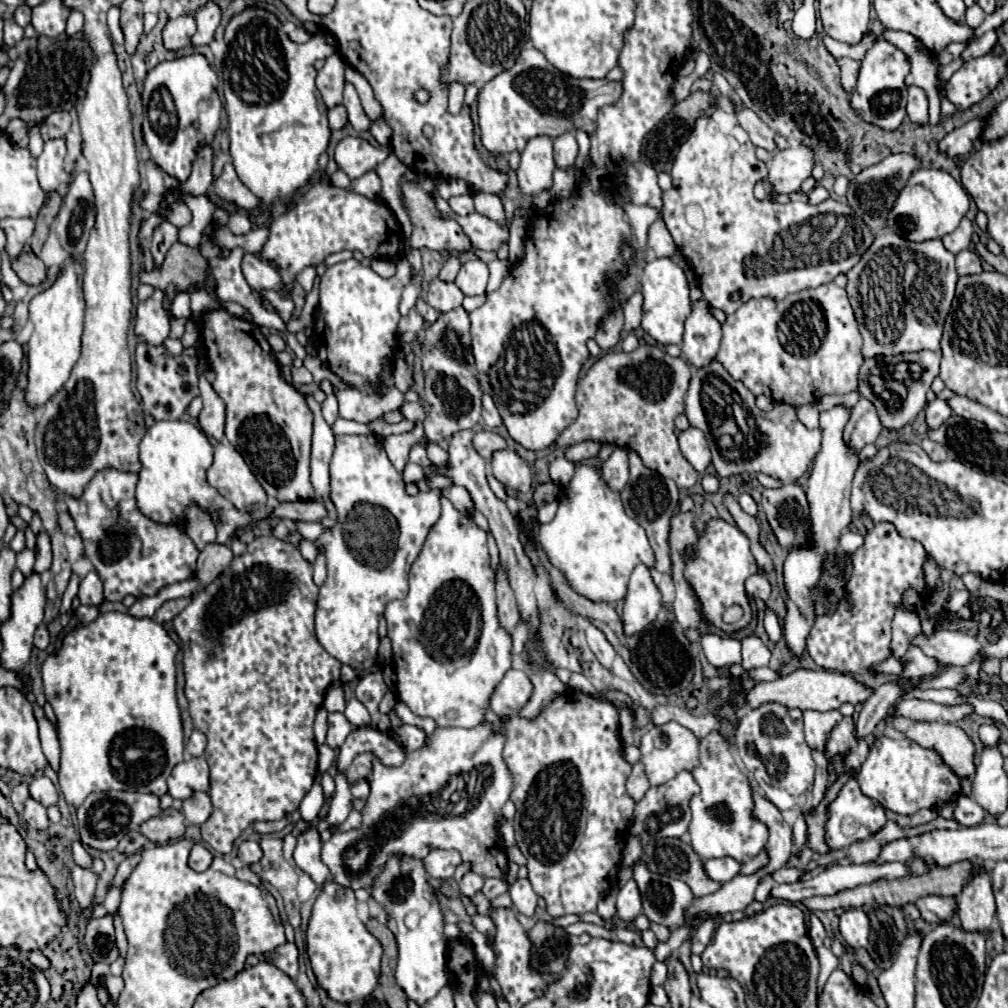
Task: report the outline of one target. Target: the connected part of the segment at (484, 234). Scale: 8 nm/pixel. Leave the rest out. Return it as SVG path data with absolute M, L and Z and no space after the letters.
M433 193L437 208L455 219L462 225L462 229L466 231L466 235L472 239L472 245L478 247L478 249L484 249L484 251L498 251L502 243L508 243L508 227L506 225L500 225L484 215L478 215L478 213L472 213L472 215L466 215L462 217L456 215L450 208L448 202L441 198L438 193Z

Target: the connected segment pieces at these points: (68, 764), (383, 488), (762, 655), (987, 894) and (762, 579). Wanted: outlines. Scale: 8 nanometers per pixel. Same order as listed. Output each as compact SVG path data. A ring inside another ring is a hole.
M110 611L110 613L100 613L92 623L88 625L80 625L74 627L68 635L64 635L62 639L62 647L58 649L56 655L50 655L44 665L42 665L42 679L44 679L44 693L46 693L46 701L52 705L54 713L56 713L56 729L58 729L58 739L60 739L60 747L62 747L62 759L60 759L60 771L58 771L58 779L60 779L60 789L66 797L66 803L72 807L80 807L80 803L90 795L90 793L104 793L110 789L118 789L118 791L140 791L140 793L154 793L158 797L162 797L168 787L166 787L166 779L170 777L172 769L176 767L176 763L180 763L184 759L184 737L182 737L182 721L180 721L180 710L177 703L176 695L176 654L178 653L178 645L170 639L170 635L166 633L166 629L158 623L154 623L148 617L132 617L128 613L118 613L118 611Z
M336 435L334 455L330 461L330 485L330 499L338 509L338 521L332 529L324 531L318 541L314 541L316 547L324 545L328 563L328 579L320 587L316 609L316 637L322 647L340 663L346 663L358 671L366 671L376 663L378 657L380 617L392 599L404 599L408 593L408 567L420 553L420 547L428 535L428 527L432 527L432 523L436 523L440 517L442 493L440 489L432 489L428 493L418 493L416 497L406 495L400 473L388 463L382 441L376 435Z
M744 637L742 639L742 667L744 669L754 669L754 667L764 667L770 661L770 651L768 647L756 637Z
M974 875L972 883L964 887L958 897L960 923L964 931L984 933L990 929L990 923L996 913L996 903L992 895L992 885L988 875Z
M754 573L754 575L750 575L750 577L746 579L746 593L748 593L750 597L758 597L758 599L766 601L766 599L770 597L770 591L772 591L772 587L770 587L766 575Z

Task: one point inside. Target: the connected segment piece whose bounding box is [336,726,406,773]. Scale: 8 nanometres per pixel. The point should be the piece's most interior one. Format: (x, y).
(382, 745)

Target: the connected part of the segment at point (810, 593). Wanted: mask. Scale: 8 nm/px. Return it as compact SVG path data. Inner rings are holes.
M834 407L832 411L820 413L820 427L822 427L822 449L814 459L812 473L808 477L808 507L810 507L810 545L808 547L796 547L788 551L788 557L784 561L783 576L784 589L786 589L786 615L784 615L784 641L792 655L802 657L806 651L806 637L814 625L816 619L816 599L814 591L820 581L820 575L824 573L824 563L836 553L838 539L844 529L848 529L852 521L852 509L850 509L850 487L852 487L852 475L858 467L858 457L848 449L848 445L842 439L844 423L848 421L850 409L846 407Z

